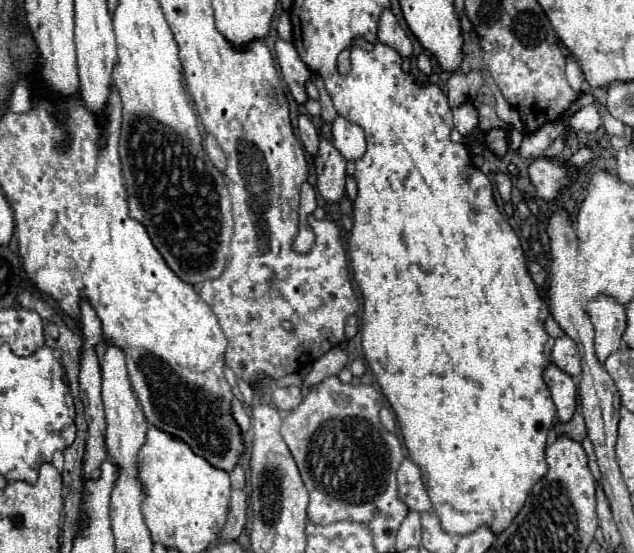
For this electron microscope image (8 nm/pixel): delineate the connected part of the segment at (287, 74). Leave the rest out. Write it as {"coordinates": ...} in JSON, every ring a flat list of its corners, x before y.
{"coordinates":[[278,38,275,43,275,56,278,58,278,64,280,64,282,78,288,84,294,100,298,104,304,104,308,100,306,90,304,90,304,82,312,76,312,72,300,60,300,56,298,56,298,52,296,52,292,42]]}

